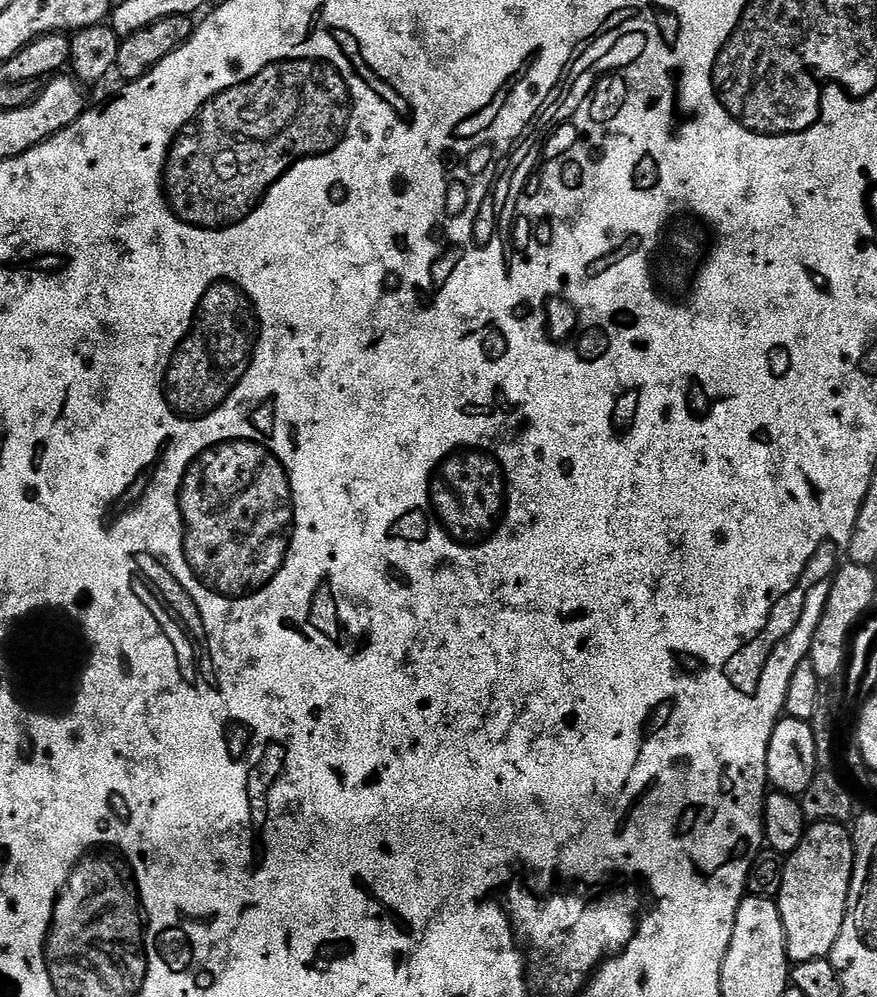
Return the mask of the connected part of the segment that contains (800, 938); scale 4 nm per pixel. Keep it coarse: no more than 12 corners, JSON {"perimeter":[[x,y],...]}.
{"perimeter":[[813,823],[778,903],[793,965],[831,957],[856,846]]}

